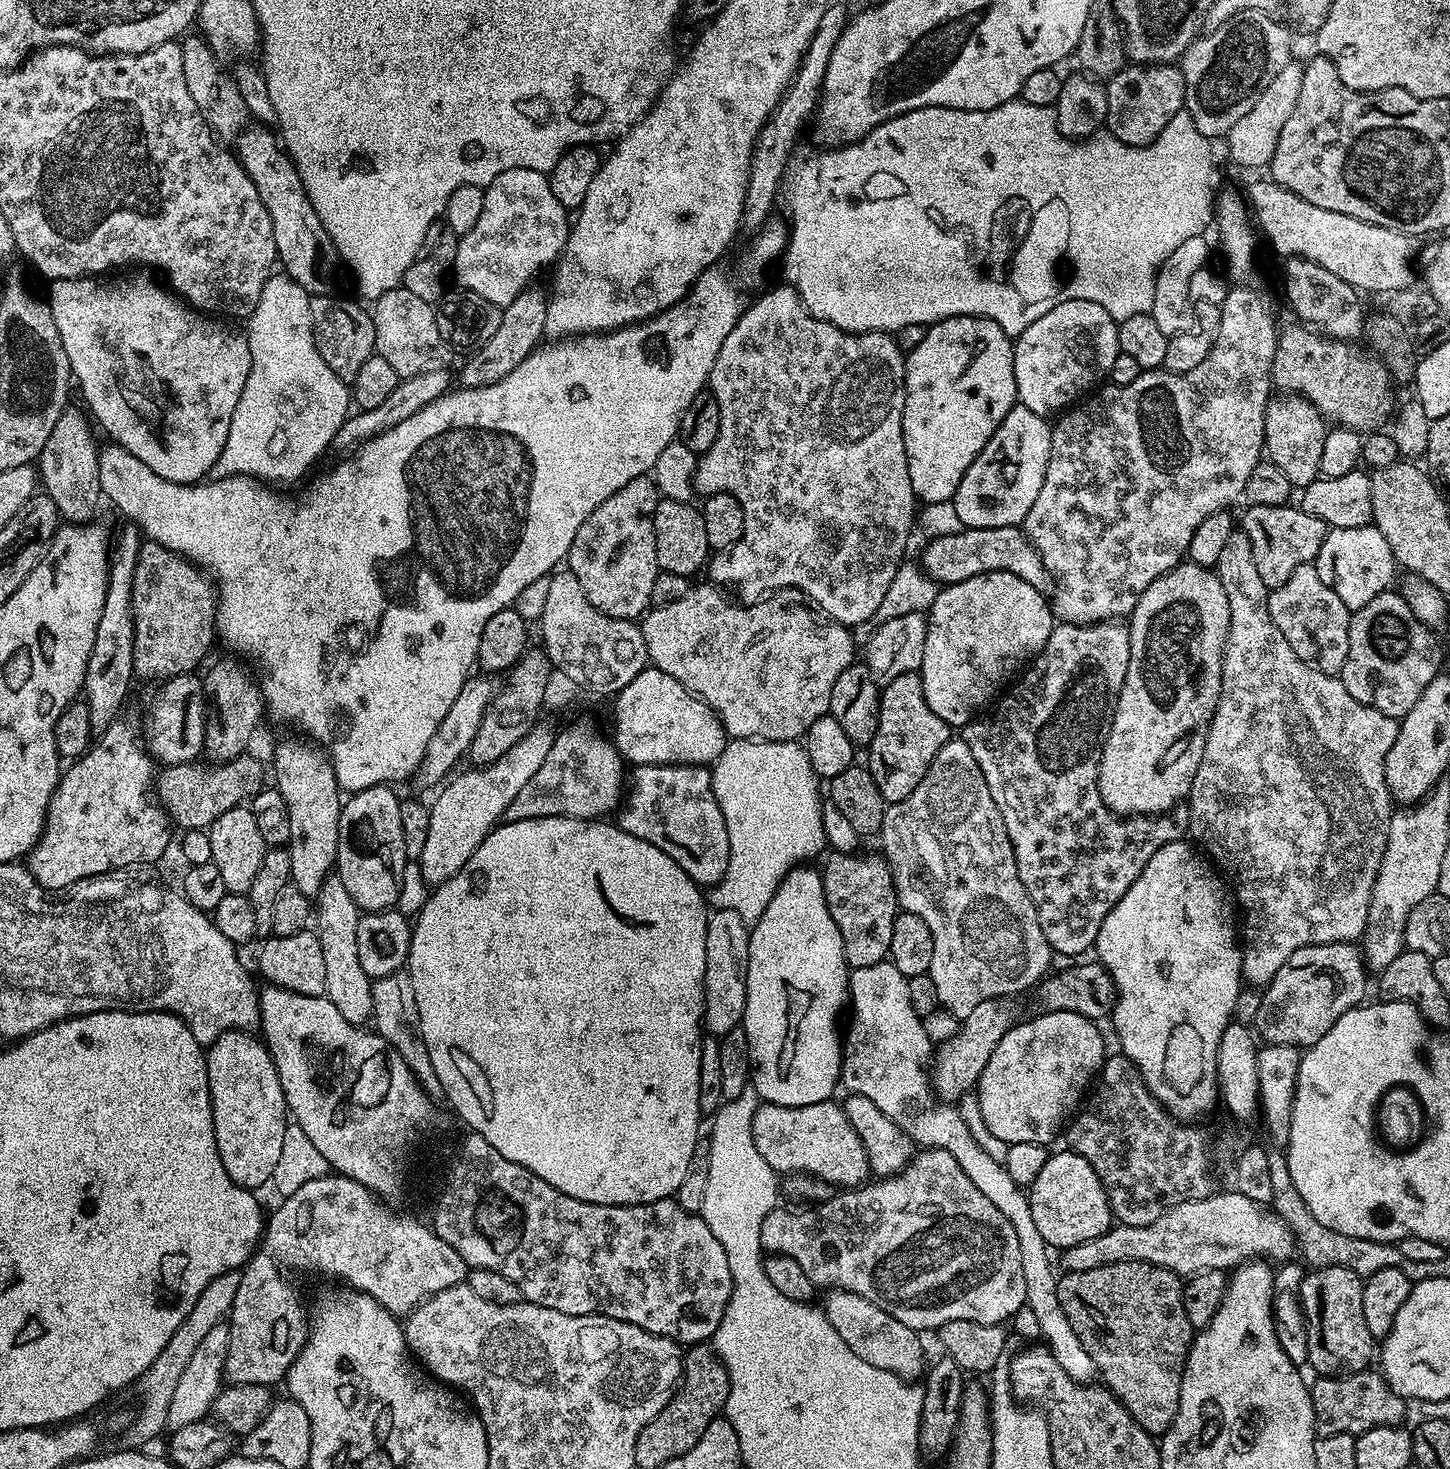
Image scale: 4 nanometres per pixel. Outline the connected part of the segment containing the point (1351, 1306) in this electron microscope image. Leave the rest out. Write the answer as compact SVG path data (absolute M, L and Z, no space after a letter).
M1342 1266L1312 1268L1300 1287L1300 1304L1308 1320L1308 1364L1320 1376L1363 1372L1374 1360L1374 1337L1362 1314L1364 1280Z

